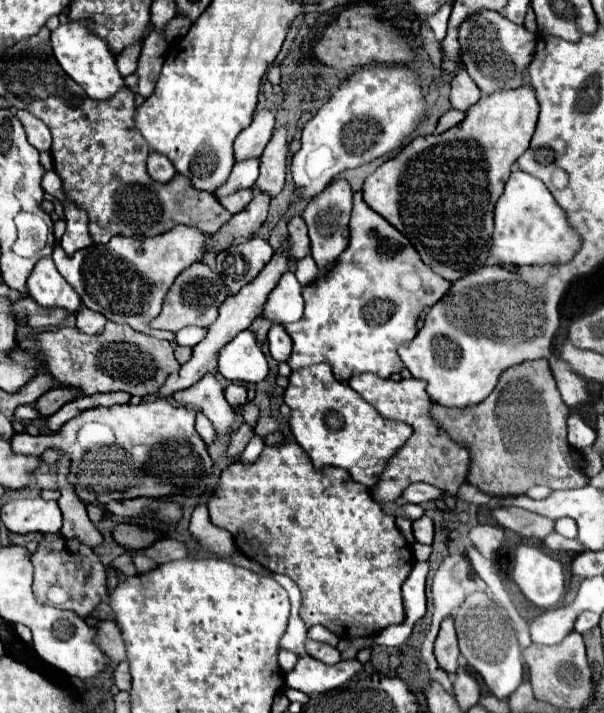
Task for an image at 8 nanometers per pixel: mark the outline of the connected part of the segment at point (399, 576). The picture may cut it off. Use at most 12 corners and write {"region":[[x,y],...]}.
{"region":[[289,438],[231,464],[211,522],[341,640],[403,622],[413,554]]}

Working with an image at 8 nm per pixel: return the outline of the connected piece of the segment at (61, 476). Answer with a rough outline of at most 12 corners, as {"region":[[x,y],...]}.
{"region":[[71,458],[57,462],[61,536],[95,548],[103,542],[69,482]]}

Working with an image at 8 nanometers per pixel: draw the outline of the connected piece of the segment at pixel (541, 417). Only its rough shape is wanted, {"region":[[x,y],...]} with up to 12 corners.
{"region":[[545,358],[431,406],[497,498],[587,486]]}

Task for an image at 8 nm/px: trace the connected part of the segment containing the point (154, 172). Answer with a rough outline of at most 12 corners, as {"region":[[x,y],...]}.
{"region":[[151,154],[147,170],[159,184],[171,182],[173,164],[161,154]]}

